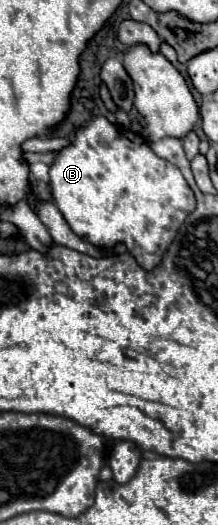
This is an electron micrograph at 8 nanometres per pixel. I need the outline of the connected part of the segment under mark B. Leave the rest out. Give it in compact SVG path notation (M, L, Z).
M95 116L87 126L77 130L75 140L67 148L57 152L53 164L49 166L49 186L57 208L81 240L99 248L123 242L145 270L153 270L161 262L181 222L195 208L195 196L179 168L159 158L141 134L119 128L105 116Z

